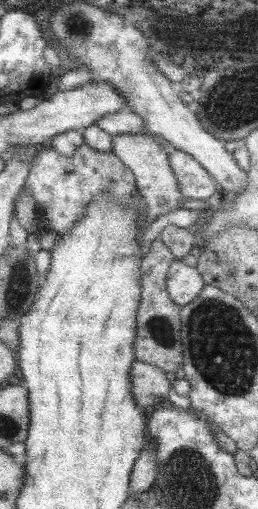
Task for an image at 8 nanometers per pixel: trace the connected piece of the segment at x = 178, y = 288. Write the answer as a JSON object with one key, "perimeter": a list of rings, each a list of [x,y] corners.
{"perimeter":[[[177,260],[169,270],[169,292],[175,304],[189,306],[193,304],[203,290],[207,288],[207,282],[203,278],[203,272],[199,268],[187,266],[181,260]]]}

